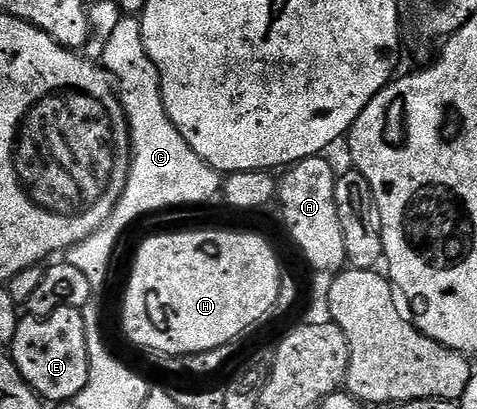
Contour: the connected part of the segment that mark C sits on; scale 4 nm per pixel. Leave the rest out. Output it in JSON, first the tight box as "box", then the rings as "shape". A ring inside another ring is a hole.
{"box":[64,16,221,270],"shape":[[[124,16],[114,27],[114,31],[103,39],[101,67],[115,82],[115,96],[119,98],[119,107],[123,119],[128,122],[130,134],[130,164],[128,174],[124,176],[122,189],[115,199],[112,220],[100,232],[86,236],[80,243],[74,244],[64,254],[65,263],[76,270],[104,270],[102,254],[110,252],[118,230],[124,222],[130,222],[136,214],[142,214],[142,208],[148,214],[156,206],[190,202],[219,194],[221,191],[221,173],[210,168],[186,143],[183,136],[171,126],[163,108],[162,93],[155,77],[147,70],[142,60],[141,21],[134,16]]]}

